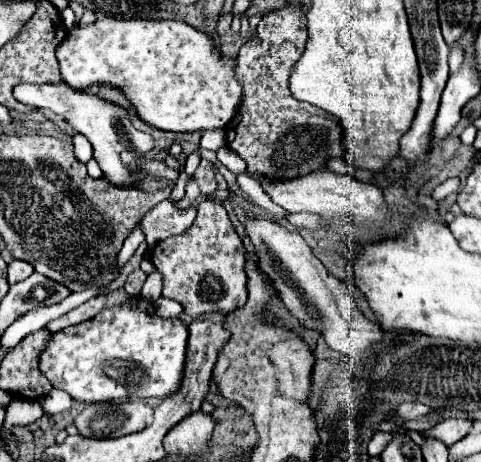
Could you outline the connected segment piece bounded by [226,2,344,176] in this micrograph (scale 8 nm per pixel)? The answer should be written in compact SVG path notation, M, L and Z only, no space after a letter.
M290 2L280 10L264 14L256 36L238 52L236 74L244 86L244 104L236 120L226 128L226 146L248 164L250 172L302 176L302 172L312 172L312 168L326 168L326 160L332 156L344 156L340 120L318 106L292 98L288 92L292 64L302 56L306 40L306 14L298 4Z

